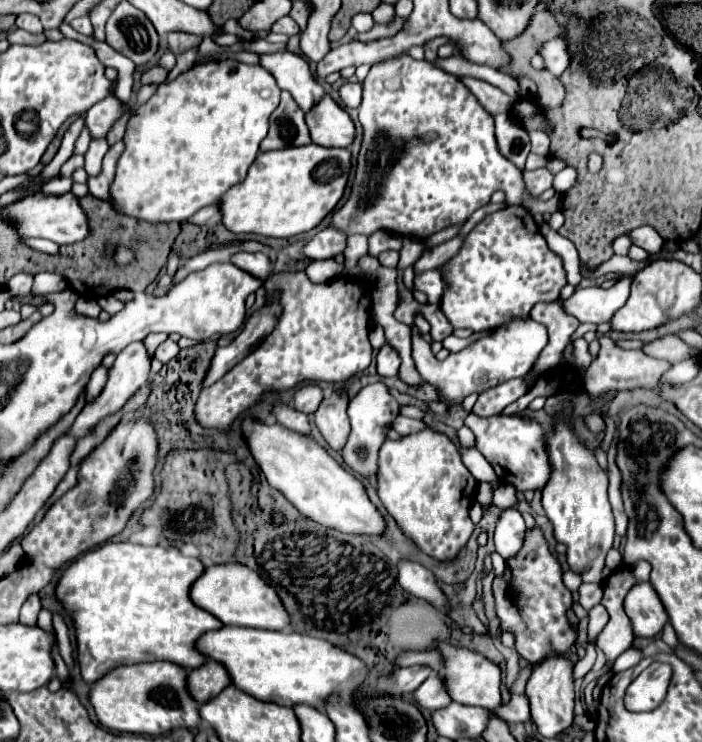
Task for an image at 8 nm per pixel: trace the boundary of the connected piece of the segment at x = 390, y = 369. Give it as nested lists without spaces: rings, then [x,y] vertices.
[[[384,344],[376,356],[376,362],[378,362],[378,374],[382,378],[386,376],[396,376],[398,374],[398,368],[400,368],[400,356],[398,356],[398,350]]]

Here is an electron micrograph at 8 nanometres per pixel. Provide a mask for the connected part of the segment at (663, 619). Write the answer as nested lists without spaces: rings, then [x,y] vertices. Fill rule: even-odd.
[[[636,582],[626,596],[626,614],[632,620],[634,634],[652,638],[668,622],[666,608],[662,606],[654,586],[650,582]]]

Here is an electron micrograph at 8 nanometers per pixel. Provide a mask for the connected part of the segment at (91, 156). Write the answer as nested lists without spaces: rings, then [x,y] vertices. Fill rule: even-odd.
[[[102,140],[102,142],[92,142],[90,144],[90,148],[88,148],[88,152],[86,152],[86,172],[90,174],[90,176],[98,176],[100,172],[102,172],[102,158],[104,158],[104,154],[108,152],[108,144],[106,144],[106,140]]]

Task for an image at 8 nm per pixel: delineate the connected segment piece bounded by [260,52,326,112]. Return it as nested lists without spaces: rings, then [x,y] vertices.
[[[274,52],[262,54],[260,64],[270,72],[282,90],[288,90],[302,112],[310,112],[326,94],[326,90],[312,76],[308,62],[300,54],[292,52]]]

